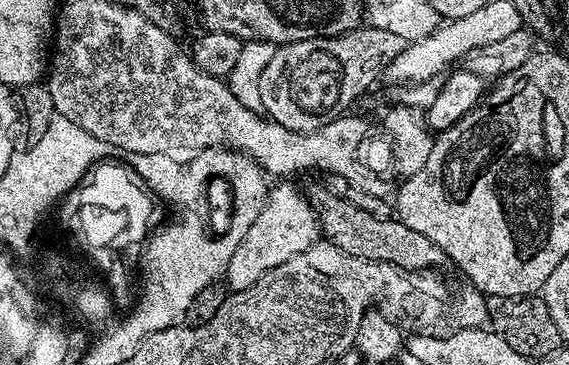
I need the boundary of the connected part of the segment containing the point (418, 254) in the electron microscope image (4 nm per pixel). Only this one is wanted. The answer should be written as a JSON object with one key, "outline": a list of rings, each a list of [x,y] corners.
{"outline":[[[313,183],[307,187],[307,198],[312,205],[313,211],[317,214],[317,220],[321,222],[321,234],[328,242],[334,243],[343,253],[360,259],[370,259],[376,263],[390,263],[396,267],[402,267],[404,271],[416,271],[418,273],[434,272],[441,273],[444,267],[450,266],[447,253],[423,237],[423,233],[415,233],[415,229],[407,229],[400,219],[380,219],[372,215],[365,207],[356,207],[349,199],[340,199],[333,191]]]}

